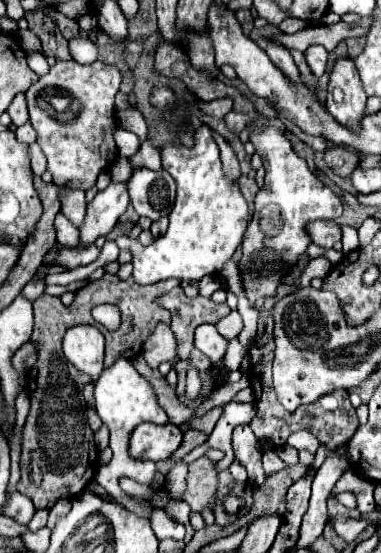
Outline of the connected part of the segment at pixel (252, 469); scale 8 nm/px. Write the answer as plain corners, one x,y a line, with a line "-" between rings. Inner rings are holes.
241,424
233,430
233,450
241,464
247,468
248,481
261,485
266,479
261,466
261,448
253,430
247,424

